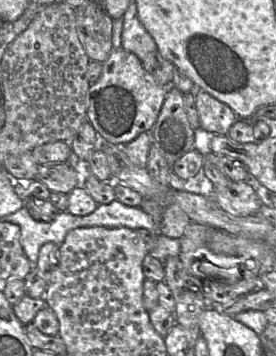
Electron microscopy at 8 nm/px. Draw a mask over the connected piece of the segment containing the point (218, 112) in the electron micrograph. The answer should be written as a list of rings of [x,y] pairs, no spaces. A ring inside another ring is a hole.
[[[204,90],[197,93],[195,101],[200,127],[207,132],[227,135],[232,125],[240,119],[229,106]]]

